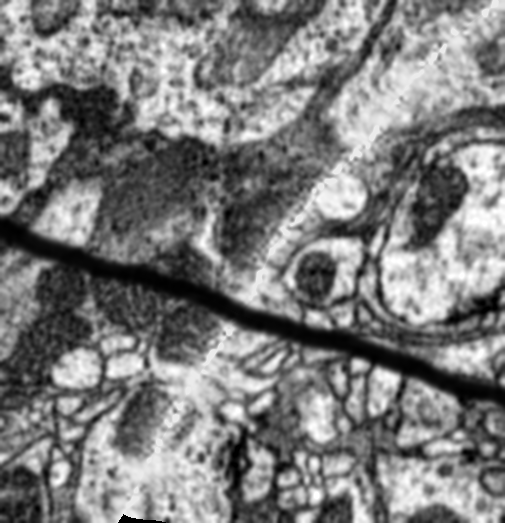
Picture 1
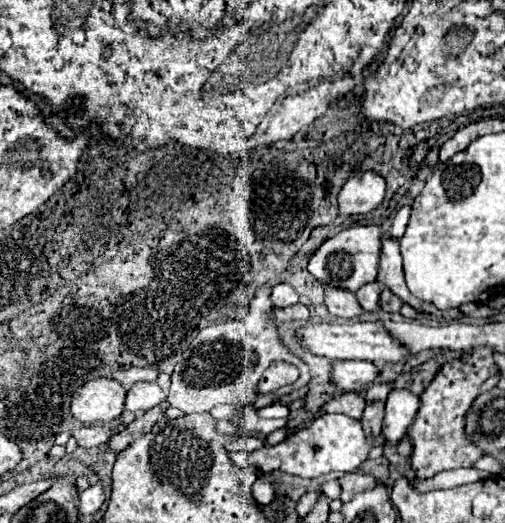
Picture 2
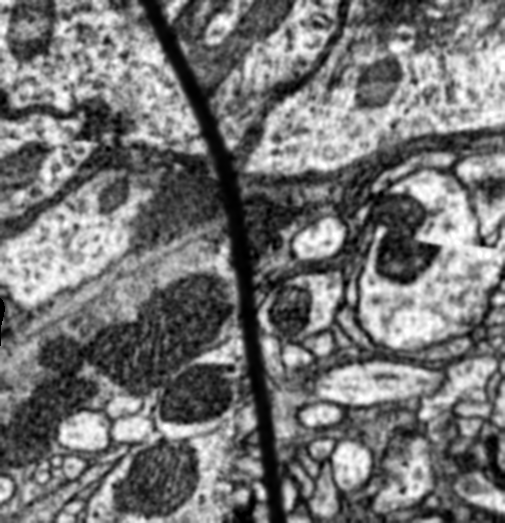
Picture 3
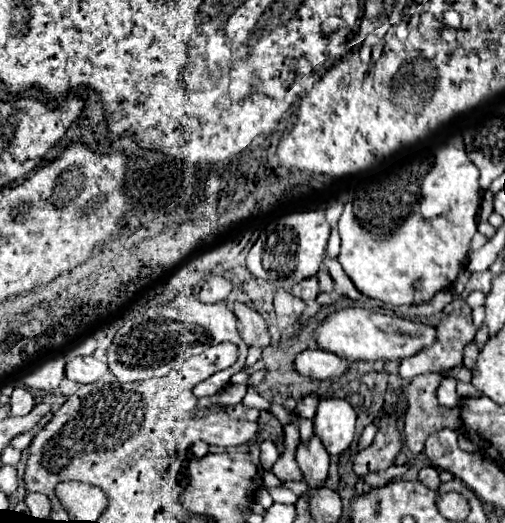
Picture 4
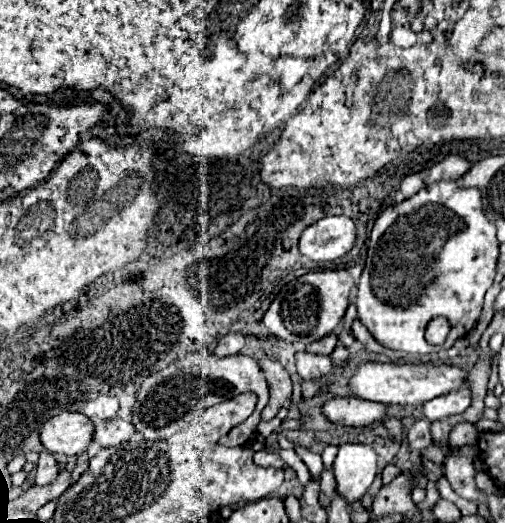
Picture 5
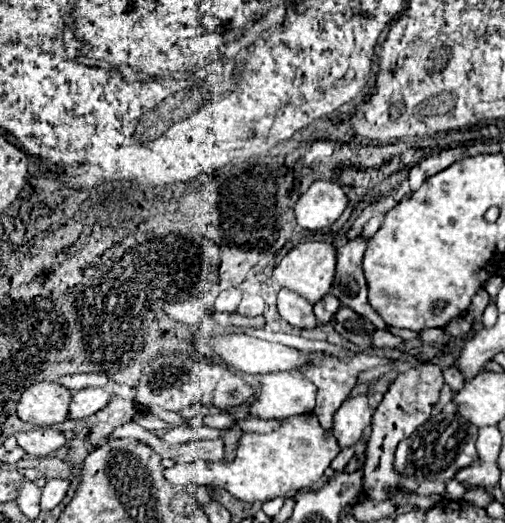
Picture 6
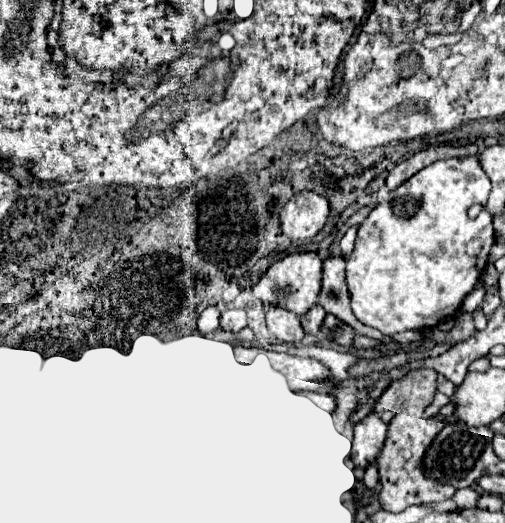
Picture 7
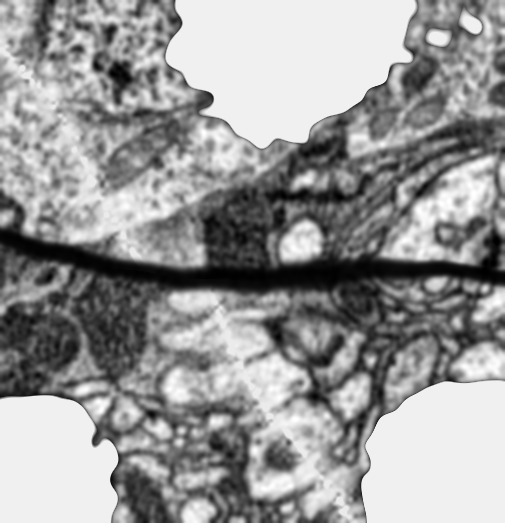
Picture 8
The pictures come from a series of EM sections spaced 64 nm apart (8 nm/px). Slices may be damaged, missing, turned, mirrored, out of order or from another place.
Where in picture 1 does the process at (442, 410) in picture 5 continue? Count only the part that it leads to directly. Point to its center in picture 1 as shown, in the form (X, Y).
(474, 359)

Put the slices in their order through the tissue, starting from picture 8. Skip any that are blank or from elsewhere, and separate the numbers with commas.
8, 6, 7, 2, 1, 3, 4, 5

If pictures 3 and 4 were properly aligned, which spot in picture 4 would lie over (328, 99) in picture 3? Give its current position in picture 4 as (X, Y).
(368, 87)

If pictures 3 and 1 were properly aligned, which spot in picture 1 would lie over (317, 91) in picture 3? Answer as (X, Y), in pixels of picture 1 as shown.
(367, 69)

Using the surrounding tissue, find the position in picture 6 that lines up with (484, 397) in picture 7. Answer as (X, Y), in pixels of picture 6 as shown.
(494, 399)

